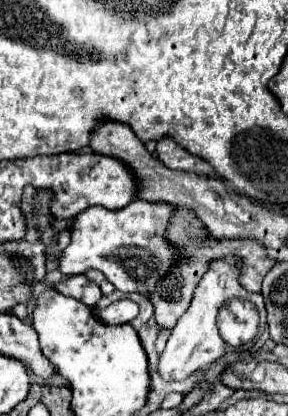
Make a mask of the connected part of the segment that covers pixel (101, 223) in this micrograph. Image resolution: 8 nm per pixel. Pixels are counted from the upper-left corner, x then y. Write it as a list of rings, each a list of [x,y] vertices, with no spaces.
[[[133,201],[119,211],[105,207],[89,207],[77,215],[71,229],[71,245],[59,259],[59,269],[67,275],[79,275],[87,269],[99,269],[119,291],[135,291],[149,295],[157,289],[169,271],[177,265],[177,247],[169,245],[165,237],[169,219],[175,215],[169,203]]]

